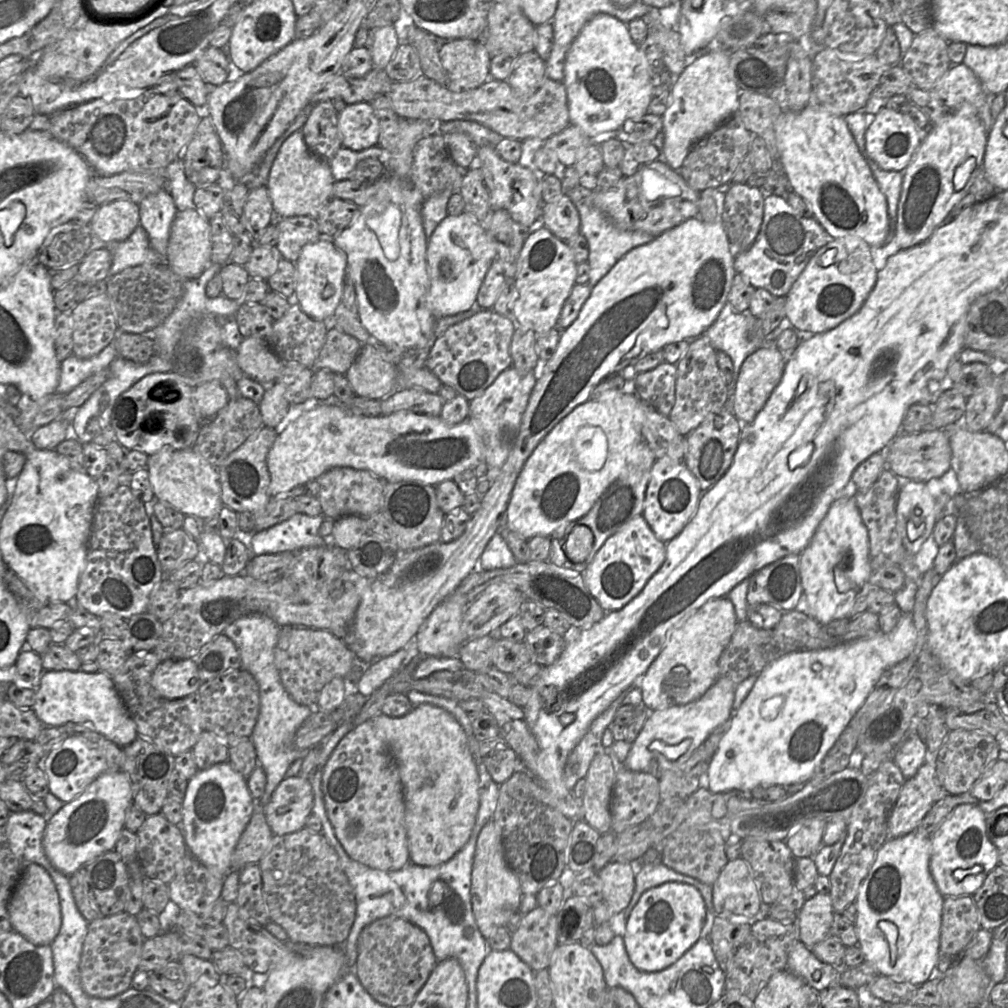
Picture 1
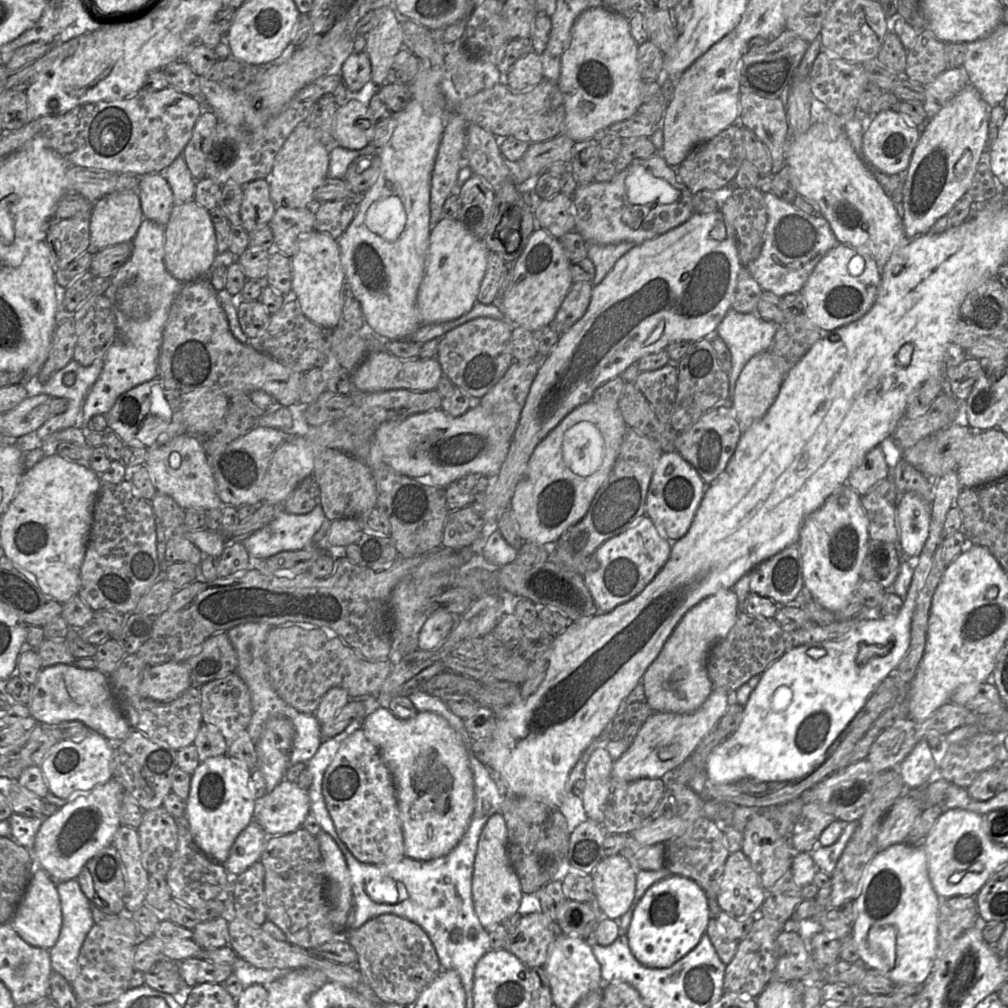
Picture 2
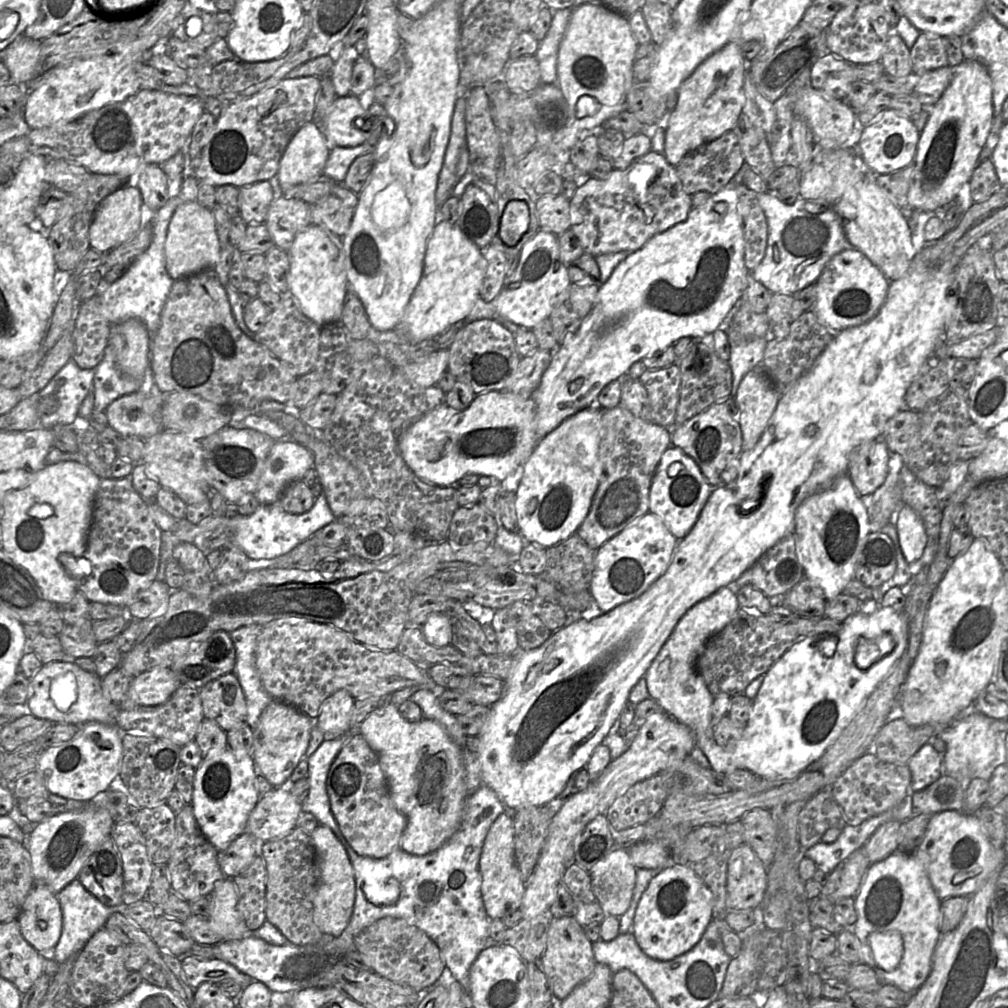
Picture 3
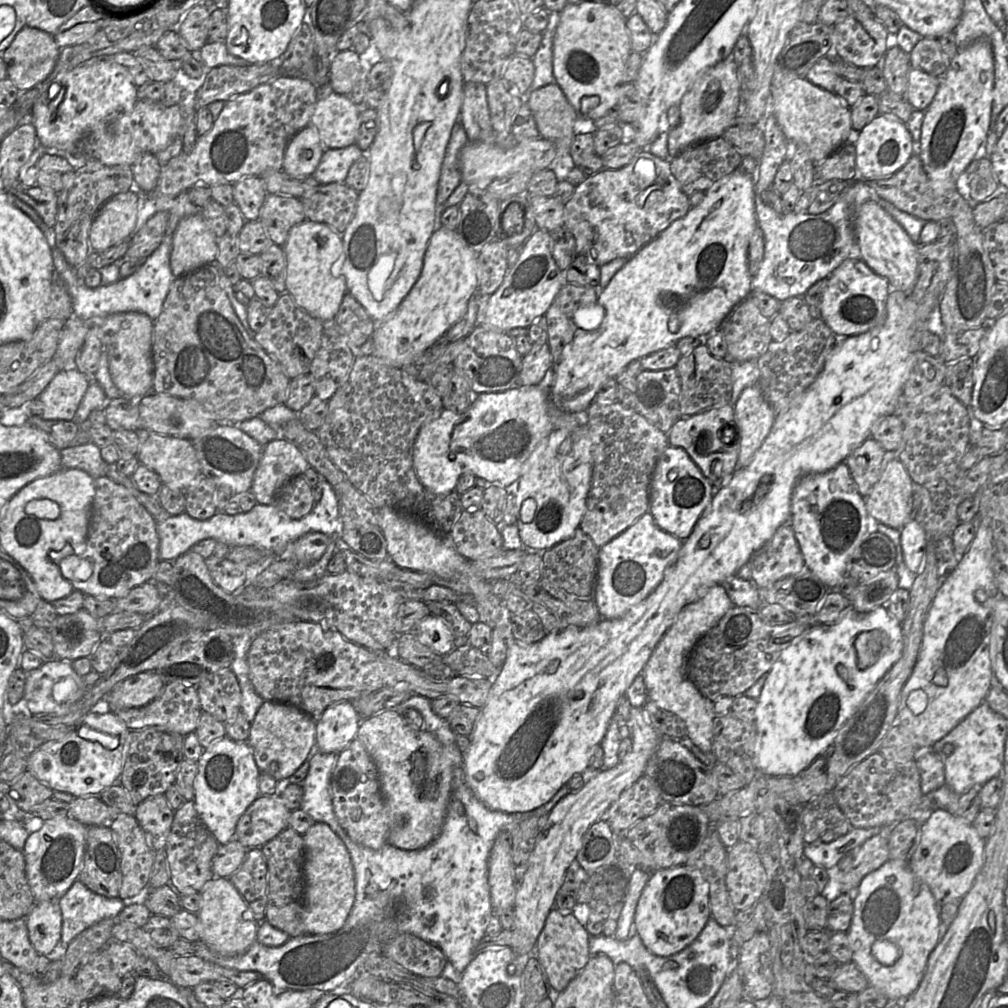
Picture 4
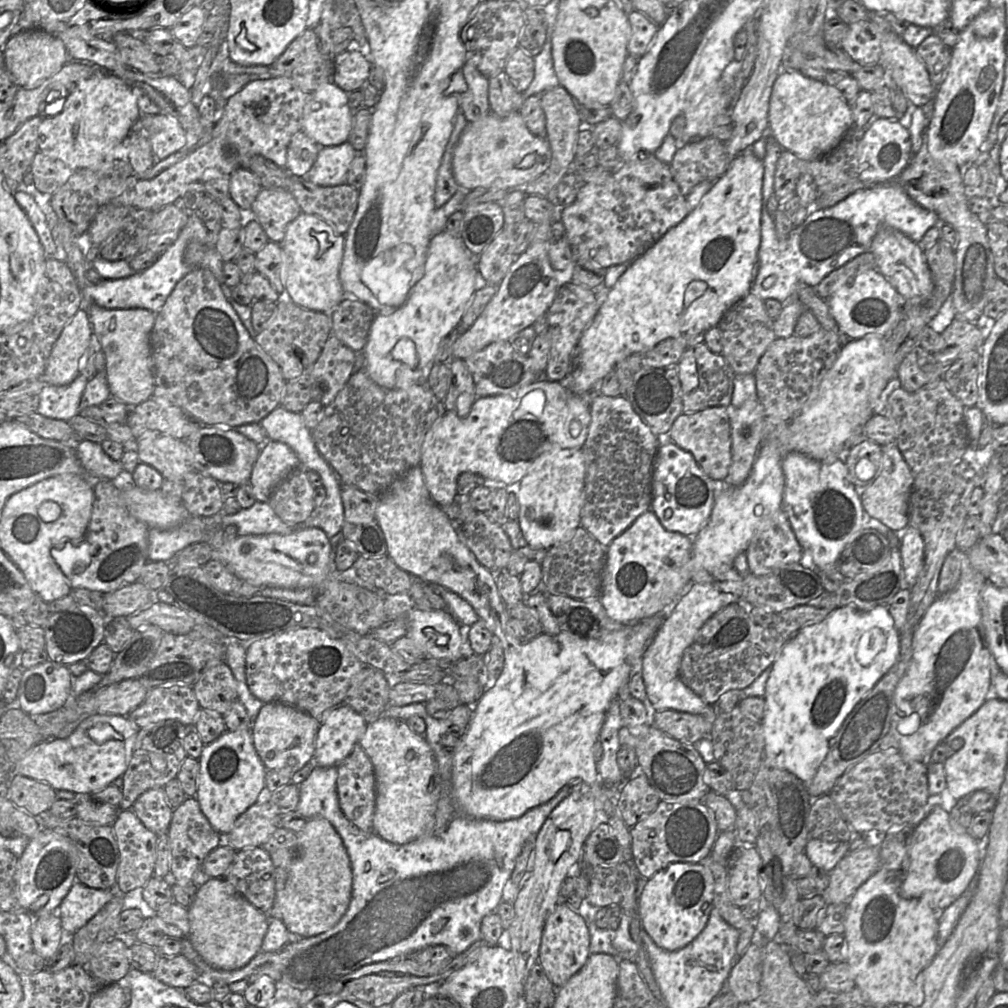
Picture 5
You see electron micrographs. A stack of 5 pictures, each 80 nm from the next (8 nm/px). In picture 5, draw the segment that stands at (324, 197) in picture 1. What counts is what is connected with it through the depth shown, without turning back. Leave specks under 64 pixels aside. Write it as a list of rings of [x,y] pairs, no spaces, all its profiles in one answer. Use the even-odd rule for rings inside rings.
[[[303,131],[295,133],[287,148],[285,168],[288,173],[305,176],[313,166],[319,148]]]

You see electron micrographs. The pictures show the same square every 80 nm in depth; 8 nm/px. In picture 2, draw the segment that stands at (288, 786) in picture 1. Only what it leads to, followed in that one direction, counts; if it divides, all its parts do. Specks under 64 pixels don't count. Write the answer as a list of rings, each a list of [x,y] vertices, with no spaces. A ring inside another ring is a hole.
[[[284,779],[272,792],[256,800],[253,820],[260,824],[268,836],[286,835],[301,828],[309,813],[309,791],[301,789],[297,782]]]

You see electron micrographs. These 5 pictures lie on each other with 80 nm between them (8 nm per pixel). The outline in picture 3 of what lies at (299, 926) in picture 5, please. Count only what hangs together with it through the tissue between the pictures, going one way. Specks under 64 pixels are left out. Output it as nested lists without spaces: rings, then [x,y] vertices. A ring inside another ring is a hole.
[[[320,824],[311,834],[315,848],[318,886],[313,902],[313,921],[324,936],[339,936],[347,927],[355,902],[355,876],[346,849],[334,832]]]

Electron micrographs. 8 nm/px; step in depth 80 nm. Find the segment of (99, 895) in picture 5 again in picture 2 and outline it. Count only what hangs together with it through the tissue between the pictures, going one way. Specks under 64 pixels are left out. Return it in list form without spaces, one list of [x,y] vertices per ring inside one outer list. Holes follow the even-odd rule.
[[[76,879],[56,883],[61,909],[62,927],[56,944],[49,950],[53,971],[62,975],[71,985],[77,975],[78,957],[83,943],[94,925],[90,901]]]

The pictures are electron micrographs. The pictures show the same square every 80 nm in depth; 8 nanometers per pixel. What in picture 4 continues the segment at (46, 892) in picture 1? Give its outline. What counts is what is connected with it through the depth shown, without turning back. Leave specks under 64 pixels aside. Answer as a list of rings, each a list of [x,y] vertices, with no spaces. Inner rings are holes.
[[[58,901],[36,902],[26,916],[28,937],[38,954],[49,955],[60,943],[62,913]]]

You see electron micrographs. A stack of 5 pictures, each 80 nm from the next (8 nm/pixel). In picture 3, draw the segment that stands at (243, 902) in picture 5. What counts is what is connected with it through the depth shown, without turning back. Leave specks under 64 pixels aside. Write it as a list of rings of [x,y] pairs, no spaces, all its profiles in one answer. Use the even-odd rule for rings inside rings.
[[[224,877],[217,881],[212,892],[205,897],[209,899],[207,918],[210,927],[214,933],[221,937],[222,941],[241,940],[253,934],[254,931],[248,929],[244,919],[238,911],[238,892],[233,879]]]

